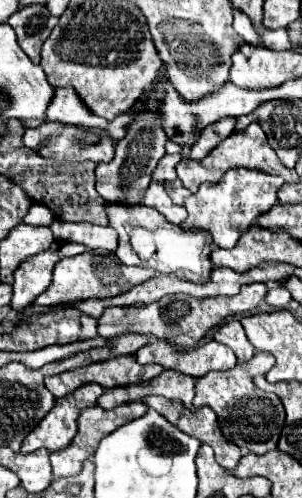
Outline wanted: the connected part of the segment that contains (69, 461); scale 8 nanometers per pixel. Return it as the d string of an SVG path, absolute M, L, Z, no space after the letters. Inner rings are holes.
M135 401L135 403L127 403L127 405L119 405L115 409L101 409L101 407L93 407L93 409L83 409L79 415L79 431L75 435L75 439L71 441L71 445L63 451L55 451L51 453L51 467L53 467L53 475L55 477L71 477L71 475L79 475L83 469L83 461L91 461L95 455L95 449L99 445L99 441L103 437L107 437L111 431L115 431L117 427L143 417L143 413L147 411L147 405L143 401Z

